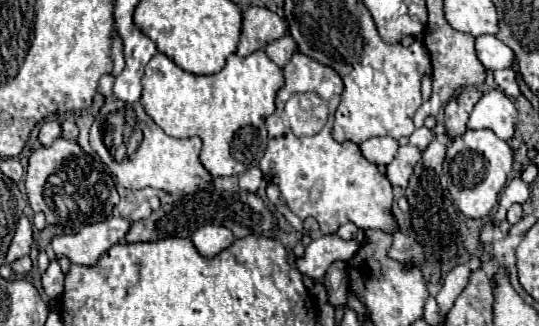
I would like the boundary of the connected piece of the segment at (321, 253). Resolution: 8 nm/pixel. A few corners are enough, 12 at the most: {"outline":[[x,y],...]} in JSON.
{"outline":[[320,236],[306,248],[296,268],[324,278],[336,260],[350,260],[358,240]]}

